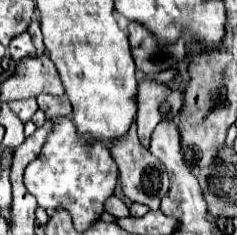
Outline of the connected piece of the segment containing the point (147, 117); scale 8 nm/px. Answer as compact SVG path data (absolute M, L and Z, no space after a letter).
M141 81L139 83L139 93L137 93L137 101L139 101L137 133L139 133L139 141L143 147L149 148L153 129L161 121L159 105L161 105L163 99L167 99L171 103L169 117L173 119L179 113L181 105L183 105L181 91L179 89L169 89L165 85L157 85L153 81Z

